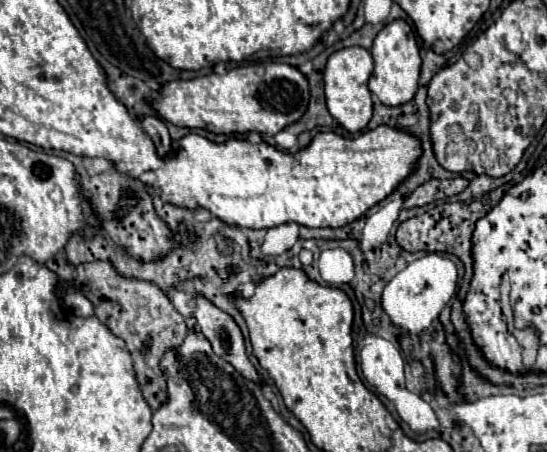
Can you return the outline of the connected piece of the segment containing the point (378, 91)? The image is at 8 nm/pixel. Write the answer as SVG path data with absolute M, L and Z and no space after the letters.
M394 20L386 24L374 38L372 50L374 72L370 76L370 92L386 106L400 106L414 98L420 78L420 52L412 26L406 20Z

